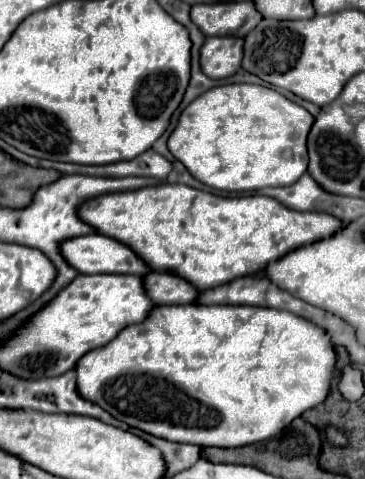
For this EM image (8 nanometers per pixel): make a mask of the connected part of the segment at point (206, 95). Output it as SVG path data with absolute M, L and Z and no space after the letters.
M225 84L203 92L181 112L167 146L191 176L217 190L241 192L267 186L289 186L307 170L307 132L311 130L311 124L313 116L305 108L271 88L259 84Z

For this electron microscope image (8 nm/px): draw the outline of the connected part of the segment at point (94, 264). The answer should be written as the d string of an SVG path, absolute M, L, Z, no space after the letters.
M89 234L89 236L63 240L59 250L65 262L71 268L75 268L79 274L145 276L149 272L147 264L141 262L131 248L101 234Z

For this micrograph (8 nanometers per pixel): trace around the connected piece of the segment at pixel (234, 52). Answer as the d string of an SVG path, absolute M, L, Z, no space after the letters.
M205 38L201 46L201 70L205 76L221 80L241 68L243 38Z

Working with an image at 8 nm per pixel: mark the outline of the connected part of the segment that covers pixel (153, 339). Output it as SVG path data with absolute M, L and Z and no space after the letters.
M173 304L173 306L153 306L147 314L147 318L139 324L131 324L129 328L123 328L115 340L109 344L95 348L87 352L75 366L77 370L77 388L79 394L85 400L91 400L93 404L99 404L103 410L107 410L117 420L129 424L131 428L139 428L147 434L153 434L157 438L165 438L171 442L183 442L183 444L195 444L195 446L219 446L219 448L237 448L255 444L261 440L269 440L277 436L285 426L291 424L297 416L301 416L305 410L315 408L321 404L329 392L331 374L335 366L335 352L331 344L327 344L327 332L323 332L319 326L311 324L309 320L301 320L295 314L289 314L285 310L273 310L273 308L259 308L259 306L201 306L201 304Z

